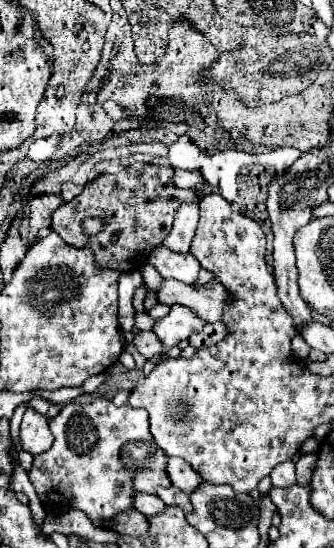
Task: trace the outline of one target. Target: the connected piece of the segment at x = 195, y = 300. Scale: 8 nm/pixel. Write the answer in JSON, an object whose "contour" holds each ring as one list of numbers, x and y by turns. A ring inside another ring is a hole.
{"contour":[[168,279,160,285,156,297,158,303,166,303,166,305,180,303,192,307,206,323,222,321,224,309,230,303,230,291,218,279,212,279,210,283,200,287,184,285,184,283,176,283,174,279]]}

